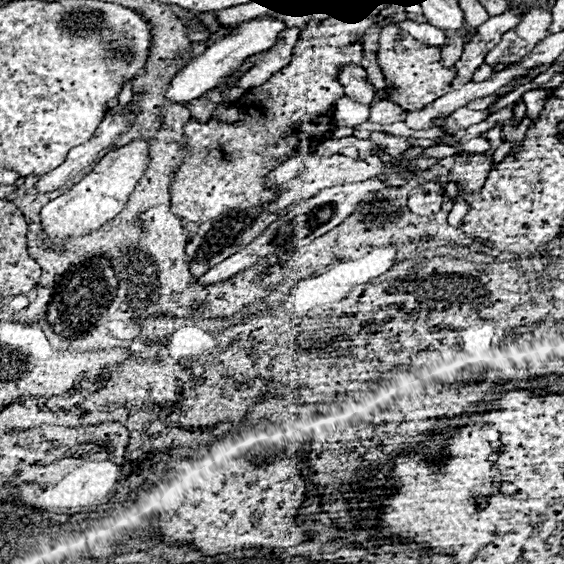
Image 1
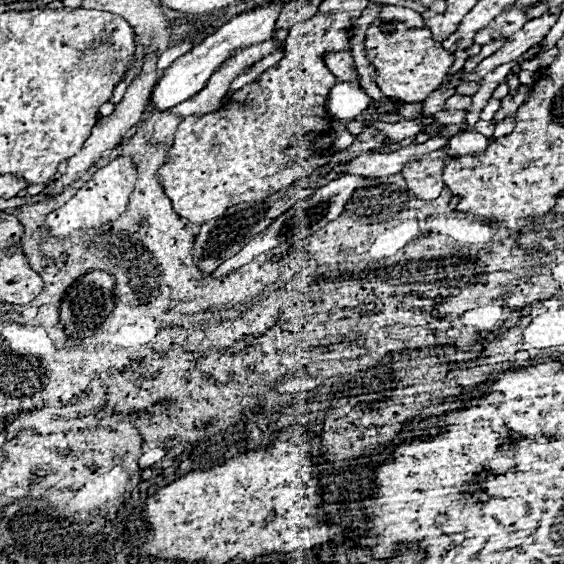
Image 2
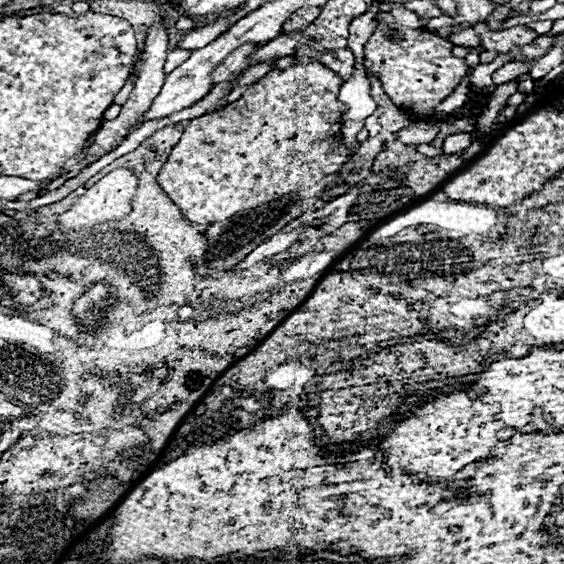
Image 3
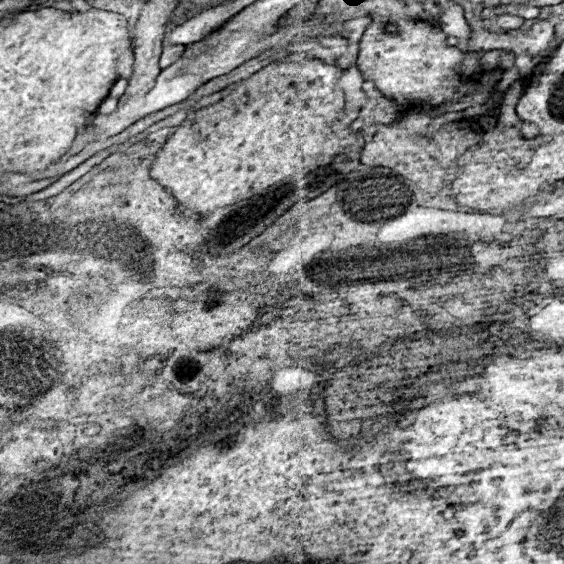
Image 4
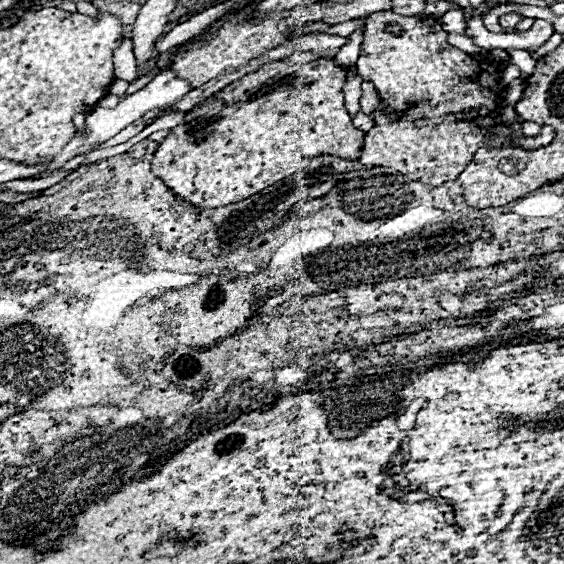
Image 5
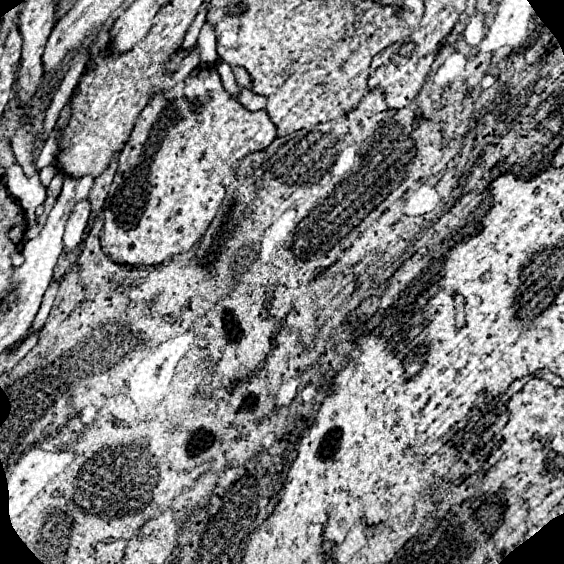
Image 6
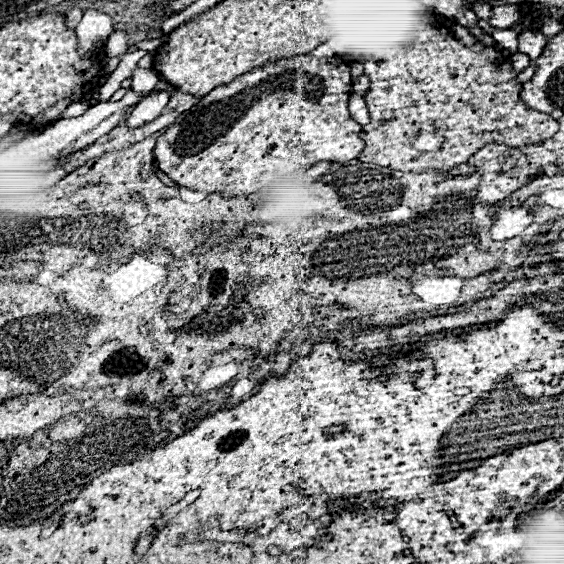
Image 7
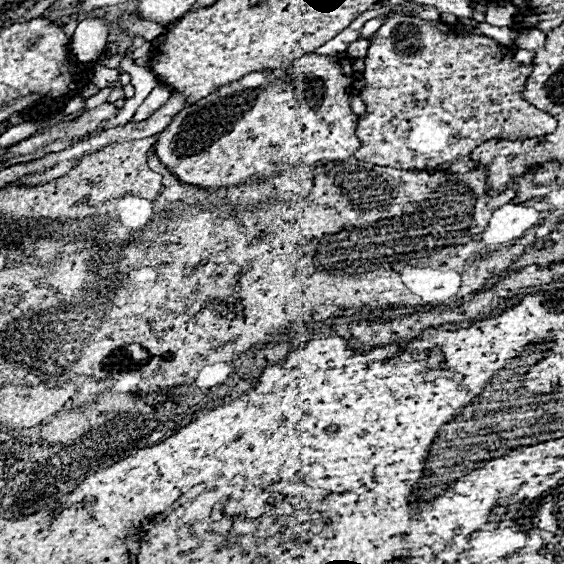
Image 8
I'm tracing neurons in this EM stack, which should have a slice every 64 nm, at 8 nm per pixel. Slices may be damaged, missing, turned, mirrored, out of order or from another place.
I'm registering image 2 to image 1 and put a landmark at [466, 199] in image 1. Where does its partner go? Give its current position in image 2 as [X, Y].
[465, 186]

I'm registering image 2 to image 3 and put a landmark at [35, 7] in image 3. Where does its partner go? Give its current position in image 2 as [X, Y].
[31, 3]

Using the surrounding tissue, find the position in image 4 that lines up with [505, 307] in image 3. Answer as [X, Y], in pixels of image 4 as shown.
[509, 312]

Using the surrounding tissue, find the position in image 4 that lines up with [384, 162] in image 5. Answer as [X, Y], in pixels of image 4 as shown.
[384, 162]

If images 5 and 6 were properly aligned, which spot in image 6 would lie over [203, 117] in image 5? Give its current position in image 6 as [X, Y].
[123, 191]

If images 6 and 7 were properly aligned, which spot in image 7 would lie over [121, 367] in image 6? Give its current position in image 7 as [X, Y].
[101, 261]

